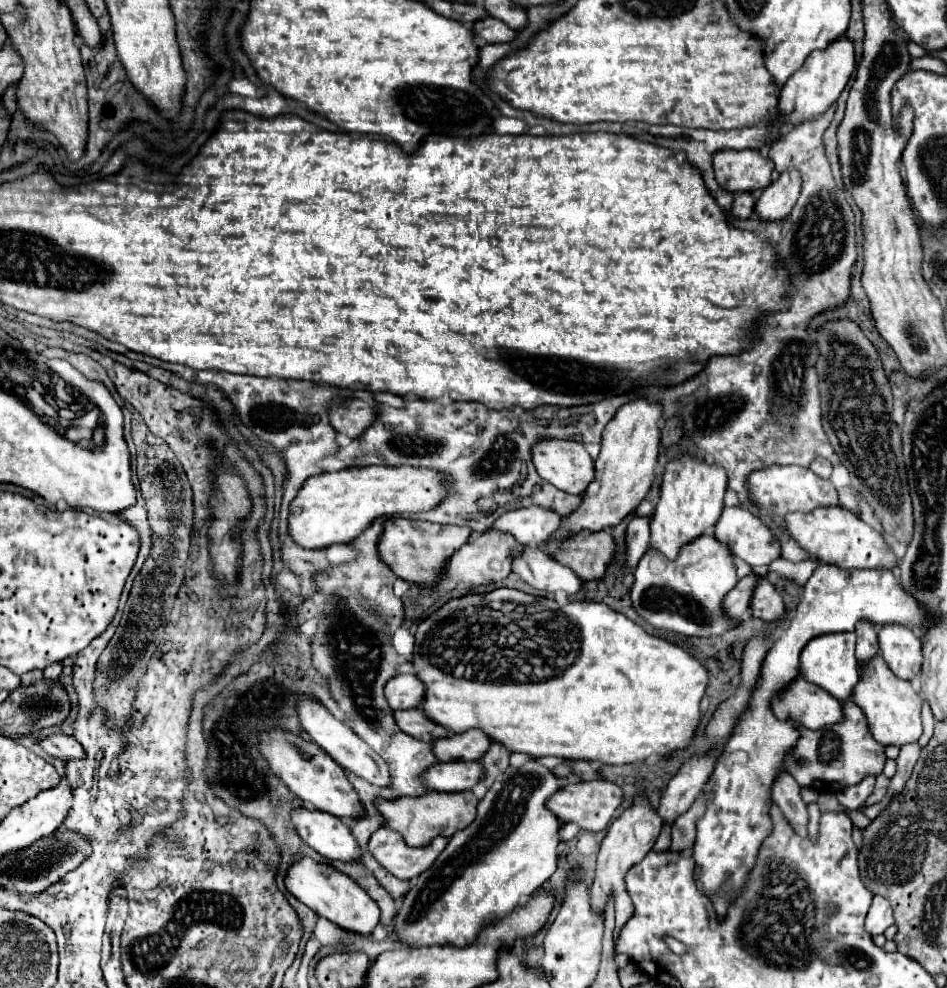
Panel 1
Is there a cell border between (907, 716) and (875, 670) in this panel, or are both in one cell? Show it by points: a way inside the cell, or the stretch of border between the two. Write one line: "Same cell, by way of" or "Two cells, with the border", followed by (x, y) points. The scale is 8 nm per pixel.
Same cell, by way of (890, 692)

